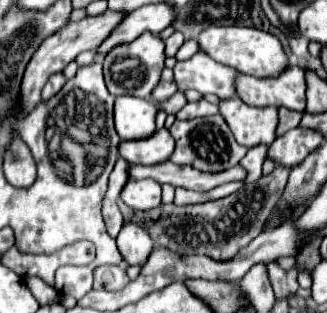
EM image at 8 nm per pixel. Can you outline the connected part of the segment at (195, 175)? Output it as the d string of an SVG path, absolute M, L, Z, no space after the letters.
M166 161L152 167L132 165L130 173L132 173L132 179L154 179L158 183L170 183L174 187L186 187L194 191L208 191L228 181L244 181L244 169L240 169L240 165L220 173L204 173L188 165L180 167L180 165L174 165L172 161Z

